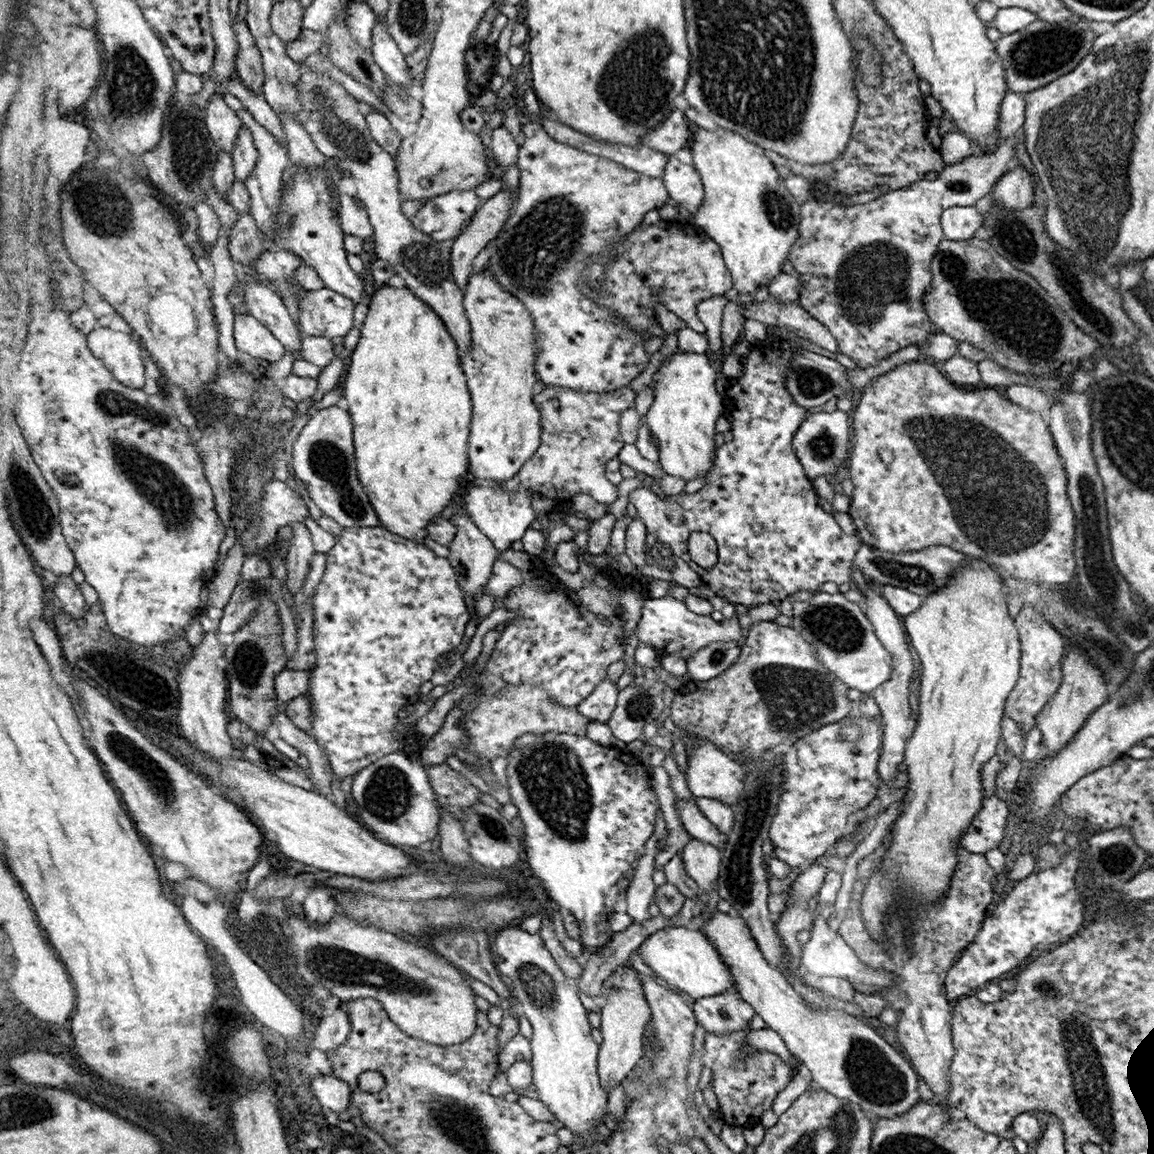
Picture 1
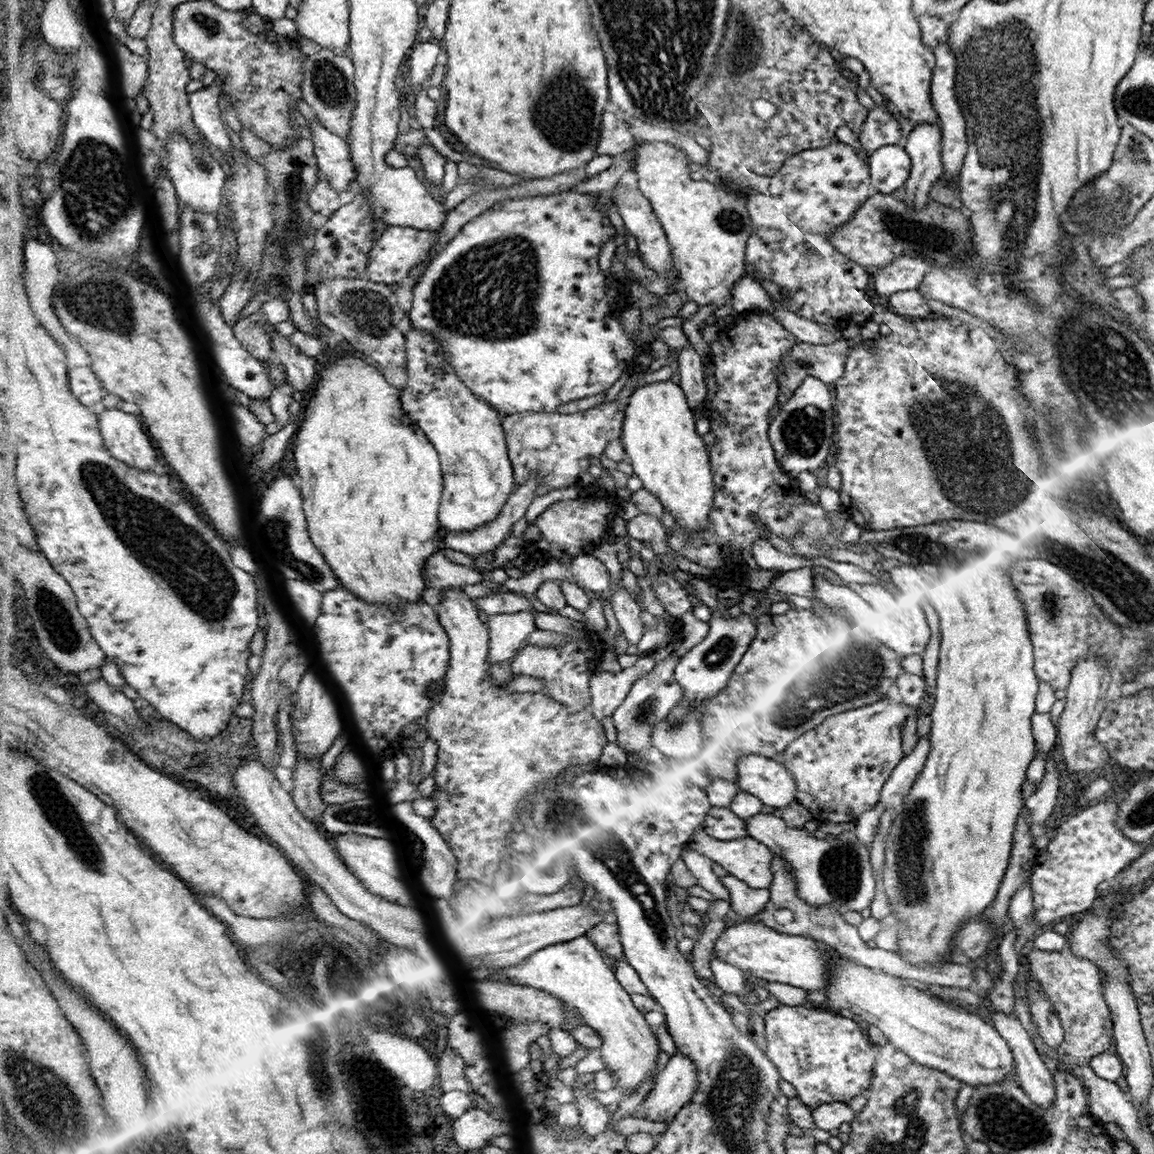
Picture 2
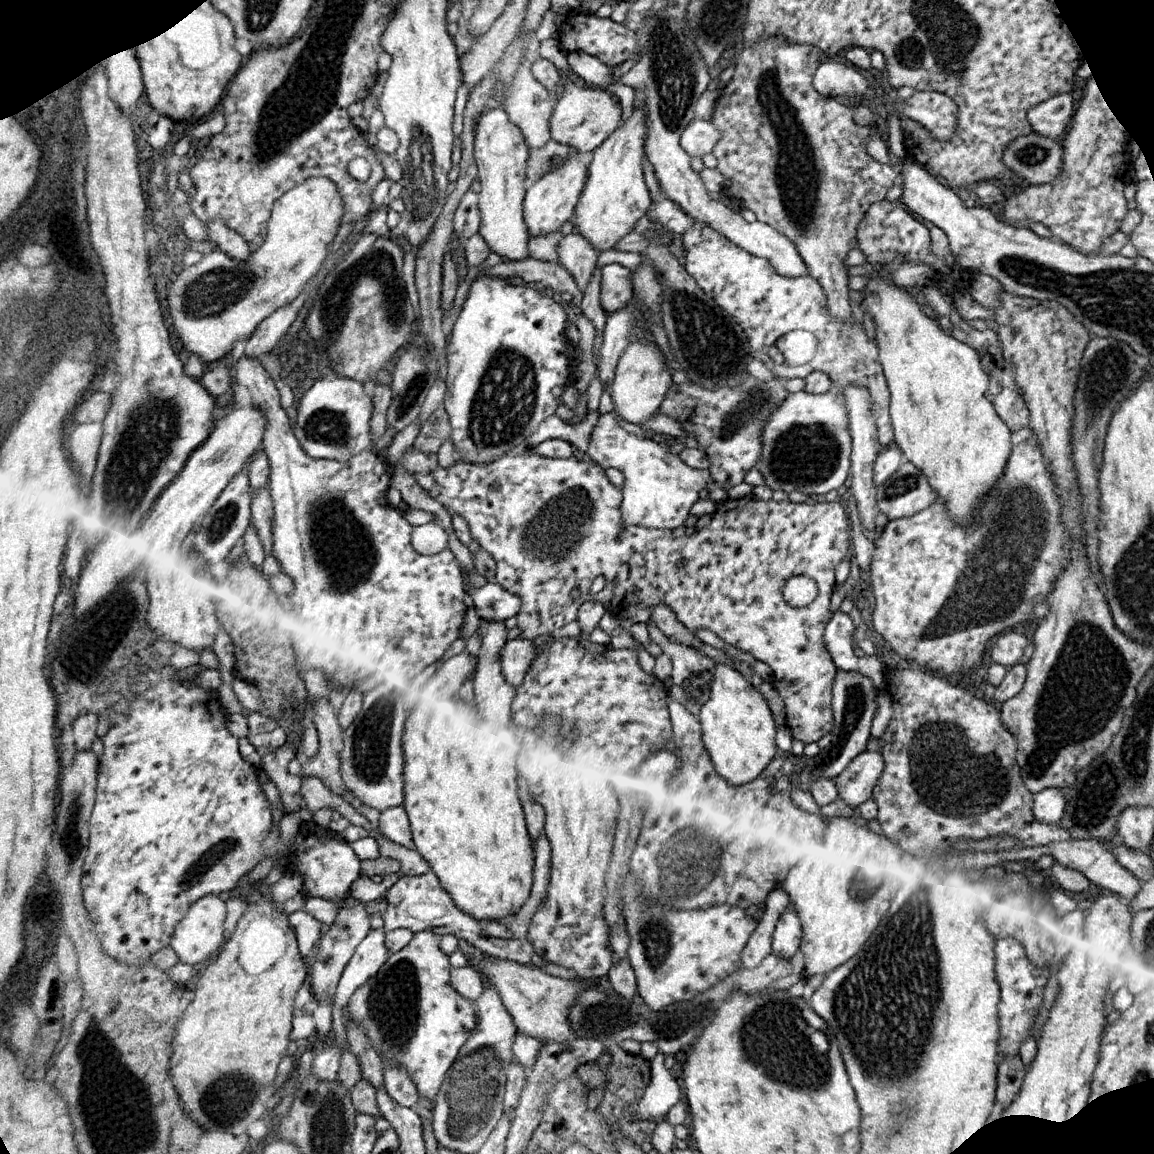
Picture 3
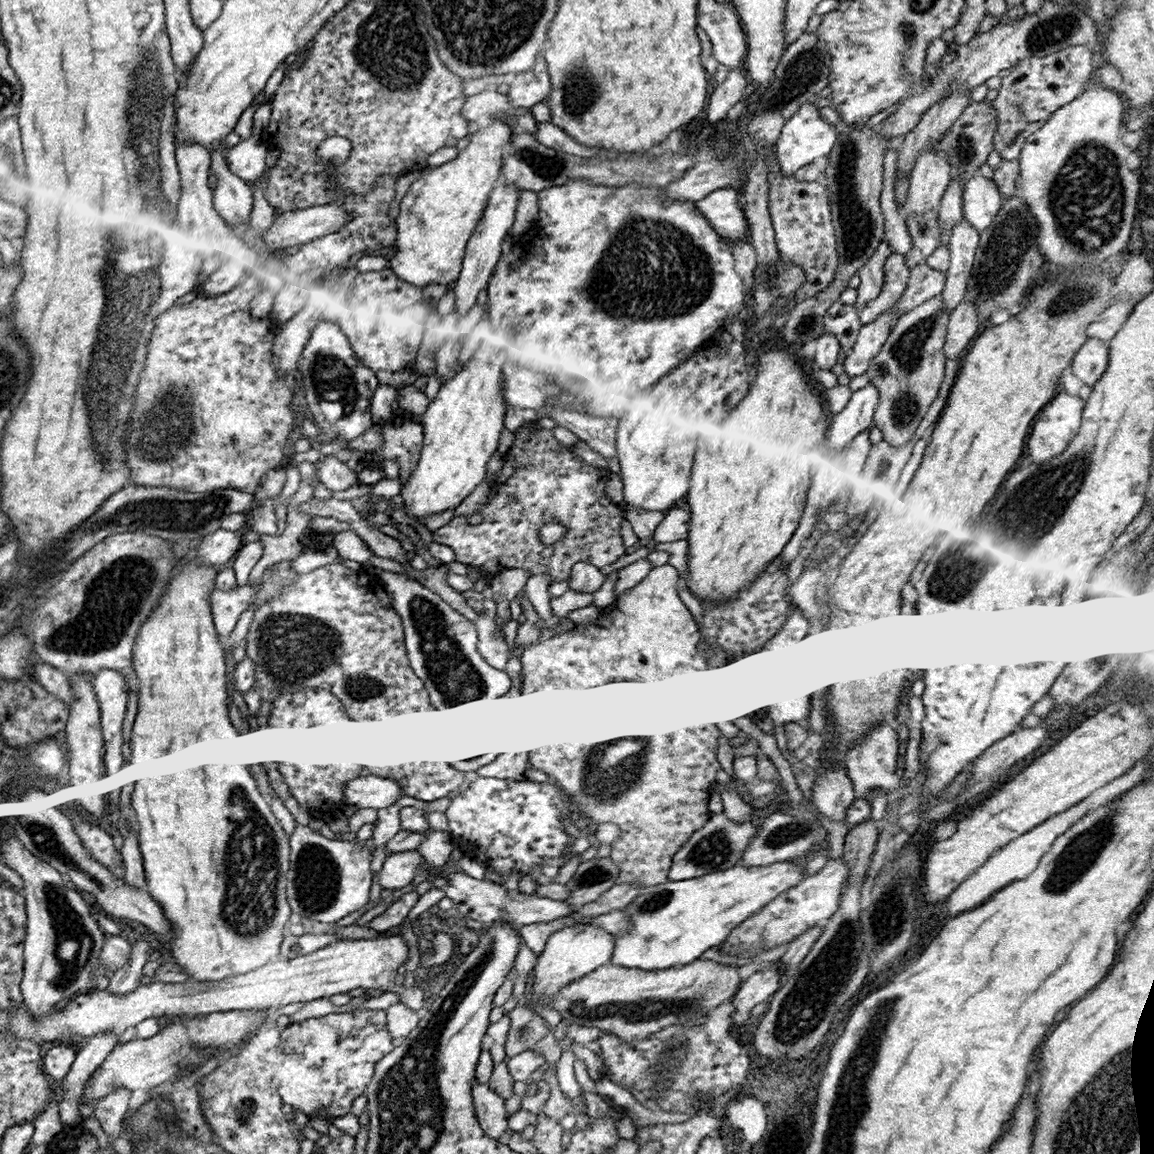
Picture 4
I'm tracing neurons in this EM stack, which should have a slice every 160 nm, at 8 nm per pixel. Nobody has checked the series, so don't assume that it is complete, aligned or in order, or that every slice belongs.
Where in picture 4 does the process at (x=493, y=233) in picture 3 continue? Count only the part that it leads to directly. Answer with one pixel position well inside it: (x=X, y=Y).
(x=490, y=1111)

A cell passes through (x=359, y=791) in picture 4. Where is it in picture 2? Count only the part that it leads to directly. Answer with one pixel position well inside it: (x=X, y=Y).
(x=771, y=781)

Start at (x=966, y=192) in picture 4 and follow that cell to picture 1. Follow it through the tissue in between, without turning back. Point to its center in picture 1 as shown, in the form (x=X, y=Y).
(x=225, y=125)

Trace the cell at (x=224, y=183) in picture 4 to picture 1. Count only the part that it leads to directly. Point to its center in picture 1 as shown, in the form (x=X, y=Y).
(x=1015, y=190)

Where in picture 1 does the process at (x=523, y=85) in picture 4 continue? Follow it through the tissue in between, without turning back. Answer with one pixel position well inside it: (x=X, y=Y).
(x=676, y=134)

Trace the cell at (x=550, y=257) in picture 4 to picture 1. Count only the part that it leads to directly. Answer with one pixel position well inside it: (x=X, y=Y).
(x=573, y=207)

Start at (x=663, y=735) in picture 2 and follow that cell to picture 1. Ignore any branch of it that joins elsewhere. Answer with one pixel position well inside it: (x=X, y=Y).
(x=709, y=662)

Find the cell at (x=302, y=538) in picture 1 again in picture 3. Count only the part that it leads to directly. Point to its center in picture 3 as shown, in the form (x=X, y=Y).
(x=325, y=764)

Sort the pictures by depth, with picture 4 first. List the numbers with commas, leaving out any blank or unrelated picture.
4, 2, 1, 3

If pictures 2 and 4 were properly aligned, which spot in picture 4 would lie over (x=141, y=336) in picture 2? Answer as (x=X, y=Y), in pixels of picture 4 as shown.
(x=1046, y=315)

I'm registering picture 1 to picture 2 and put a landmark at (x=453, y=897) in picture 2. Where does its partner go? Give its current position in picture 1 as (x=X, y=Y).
(x=441, y=851)

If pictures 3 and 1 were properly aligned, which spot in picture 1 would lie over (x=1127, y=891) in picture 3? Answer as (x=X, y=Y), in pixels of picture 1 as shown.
(x=1000, y=117)

